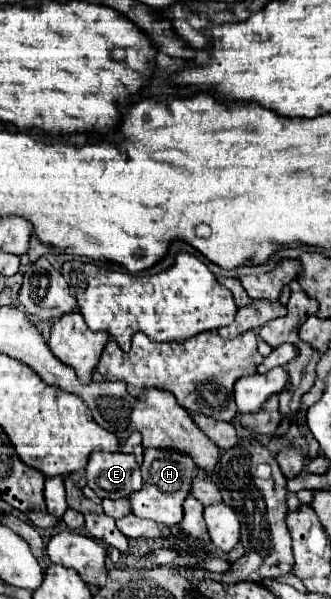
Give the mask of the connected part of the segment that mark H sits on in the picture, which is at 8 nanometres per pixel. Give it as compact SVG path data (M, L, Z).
M146 448L144 450L144 462L140 466L142 470L142 480L144 486L140 492L134 492L130 496L132 500L132 512L140 518L150 518L156 520L164 526L176 526L182 522L182 504L186 500L186 496L190 494L190 486L192 486L192 476L190 474L198 474L198 466L194 464L194 460L174 448Z

